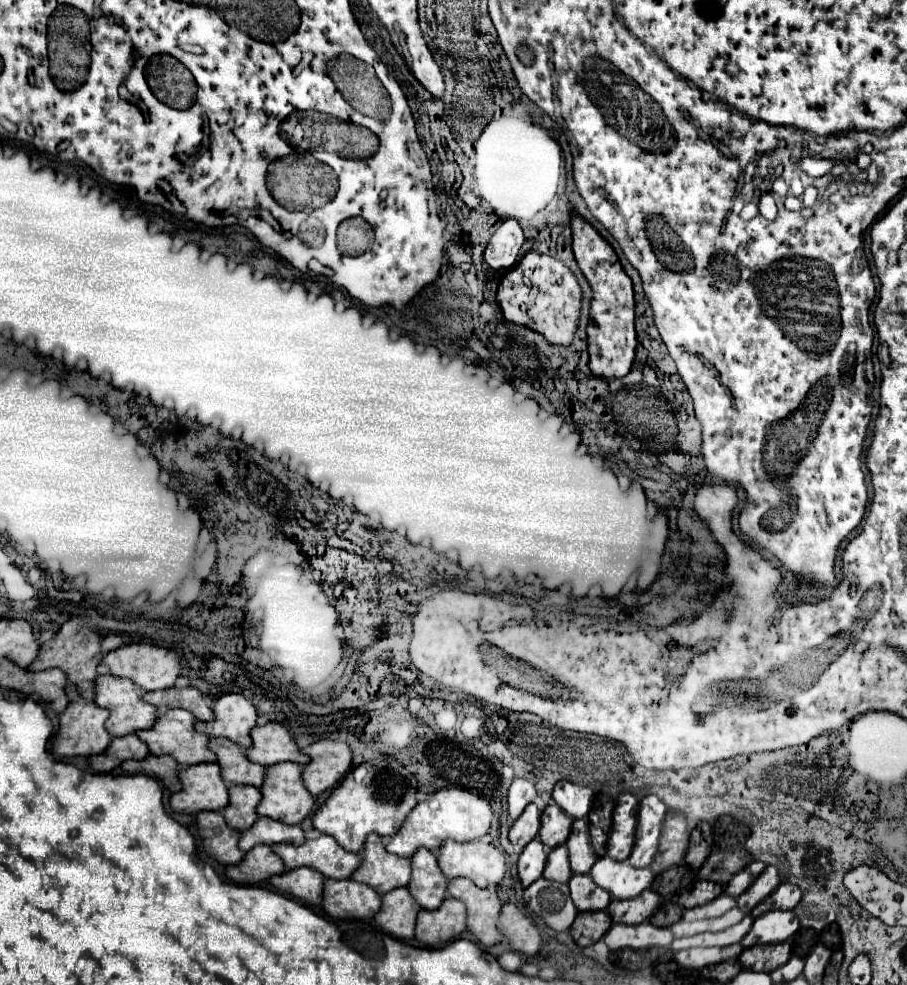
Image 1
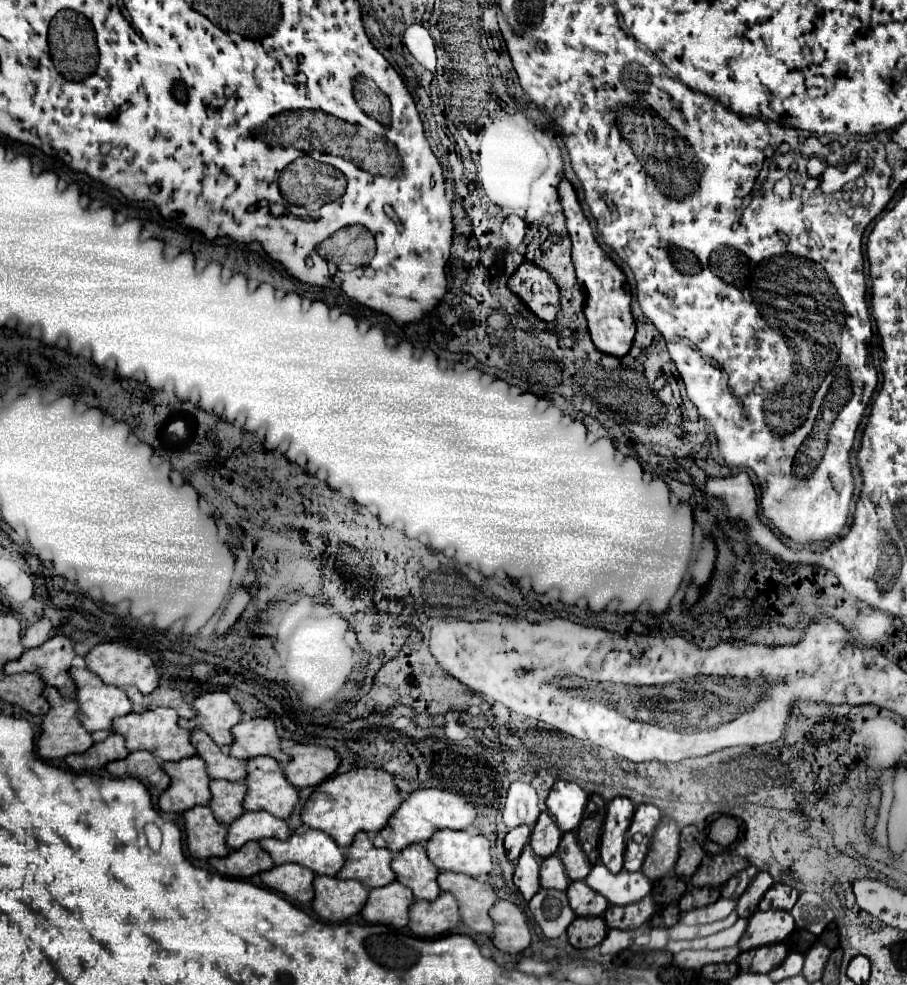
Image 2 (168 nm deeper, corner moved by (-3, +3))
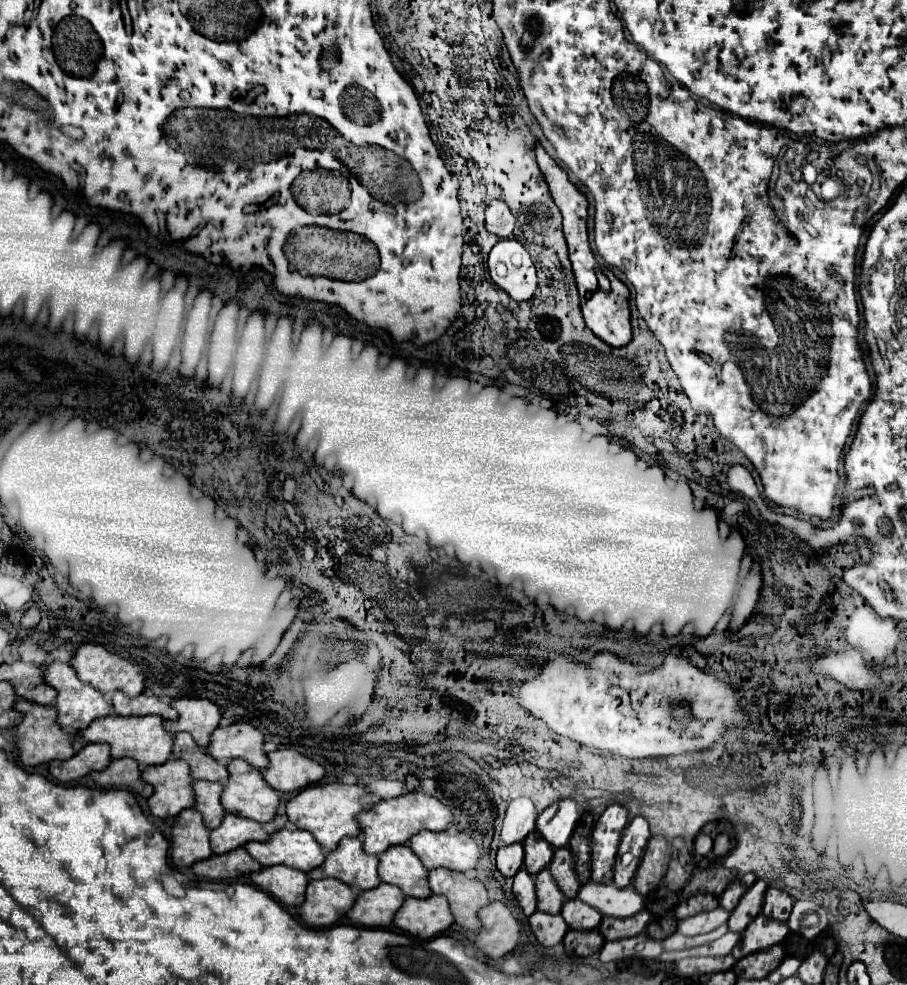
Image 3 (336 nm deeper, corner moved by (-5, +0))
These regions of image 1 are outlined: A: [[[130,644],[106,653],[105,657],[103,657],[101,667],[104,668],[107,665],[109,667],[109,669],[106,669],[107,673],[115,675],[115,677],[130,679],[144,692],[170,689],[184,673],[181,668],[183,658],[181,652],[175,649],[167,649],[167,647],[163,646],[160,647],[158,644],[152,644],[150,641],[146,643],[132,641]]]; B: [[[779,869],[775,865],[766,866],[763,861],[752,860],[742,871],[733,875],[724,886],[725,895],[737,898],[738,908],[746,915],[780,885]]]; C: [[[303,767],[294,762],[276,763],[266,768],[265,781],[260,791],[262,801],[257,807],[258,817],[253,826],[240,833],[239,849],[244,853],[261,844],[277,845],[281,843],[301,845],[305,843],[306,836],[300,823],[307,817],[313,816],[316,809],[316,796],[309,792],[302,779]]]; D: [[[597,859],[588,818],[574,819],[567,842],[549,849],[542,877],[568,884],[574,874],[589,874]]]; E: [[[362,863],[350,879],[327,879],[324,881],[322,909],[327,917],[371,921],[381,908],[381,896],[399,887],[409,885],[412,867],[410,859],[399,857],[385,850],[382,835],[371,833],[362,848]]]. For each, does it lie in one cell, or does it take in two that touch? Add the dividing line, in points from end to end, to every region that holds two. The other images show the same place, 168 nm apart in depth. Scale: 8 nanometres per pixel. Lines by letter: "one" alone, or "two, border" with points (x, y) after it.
A: one
B: two, border (766, 866), (754, 881), (736, 897)
C: two, border (260, 816), (269, 816), (289, 824), (299, 824)
D: two, border (565, 843), (568, 852), (568, 863), (573, 874)
E: two, border (350, 878), (367, 883), (380, 896)

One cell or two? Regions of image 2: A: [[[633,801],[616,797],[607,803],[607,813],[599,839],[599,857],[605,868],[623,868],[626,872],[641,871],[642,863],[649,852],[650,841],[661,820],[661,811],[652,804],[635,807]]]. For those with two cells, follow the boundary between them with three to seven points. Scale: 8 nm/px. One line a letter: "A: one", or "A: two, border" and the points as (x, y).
A: two, border (635, 807), (627, 827), (622, 860), (623, 867)

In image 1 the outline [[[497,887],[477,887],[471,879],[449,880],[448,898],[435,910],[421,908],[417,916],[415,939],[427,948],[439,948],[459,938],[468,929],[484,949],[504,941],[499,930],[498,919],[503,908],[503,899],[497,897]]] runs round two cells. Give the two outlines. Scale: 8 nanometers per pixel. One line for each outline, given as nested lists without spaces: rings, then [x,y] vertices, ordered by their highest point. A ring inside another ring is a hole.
[[[466,878],[449,880],[448,884],[448,896],[465,903],[468,931],[484,949],[504,941],[498,926],[504,901],[499,901],[497,891],[497,887],[477,887]]]
[[[448,896],[435,910],[421,908],[415,939],[427,948],[439,948],[459,938],[467,928],[465,903]]]

